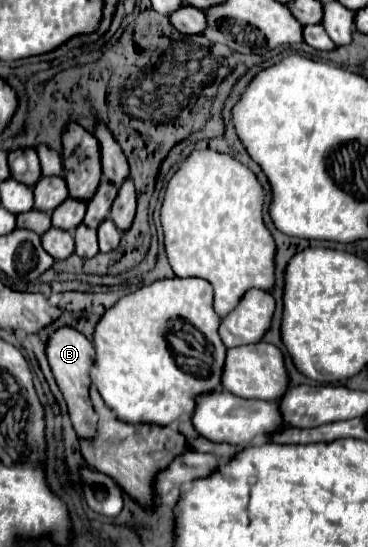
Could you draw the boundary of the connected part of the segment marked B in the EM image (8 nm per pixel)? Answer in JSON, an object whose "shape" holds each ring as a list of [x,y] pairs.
{"shape":[[[61,325],[45,341],[45,355],[49,361],[51,373],[55,377],[55,383],[57,383],[57,387],[63,393],[63,399],[67,403],[73,429],[77,431],[79,437],[93,437],[97,417],[95,417],[95,411],[93,411],[91,401],[89,401],[91,379],[87,375],[87,369],[89,369],[91,359],[93,359],[93,343],[85,335],[81,335],[77,329],[69,327],[69,325]]]}

